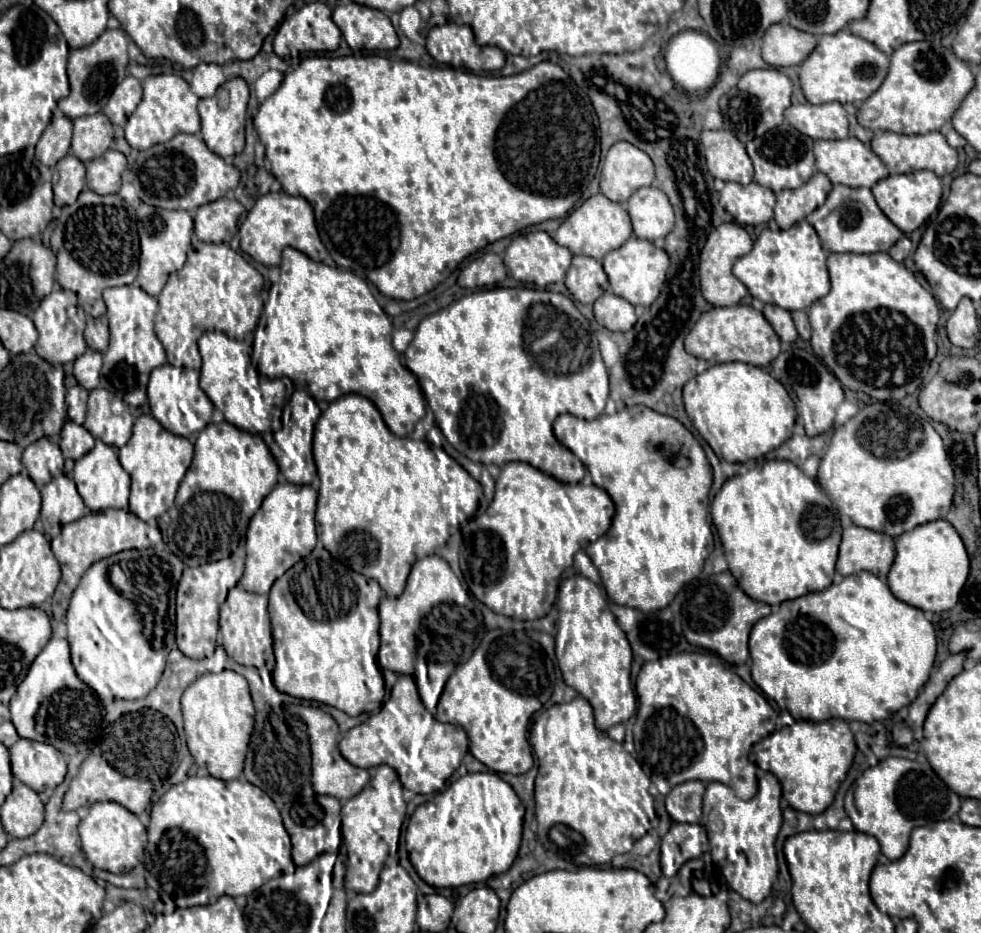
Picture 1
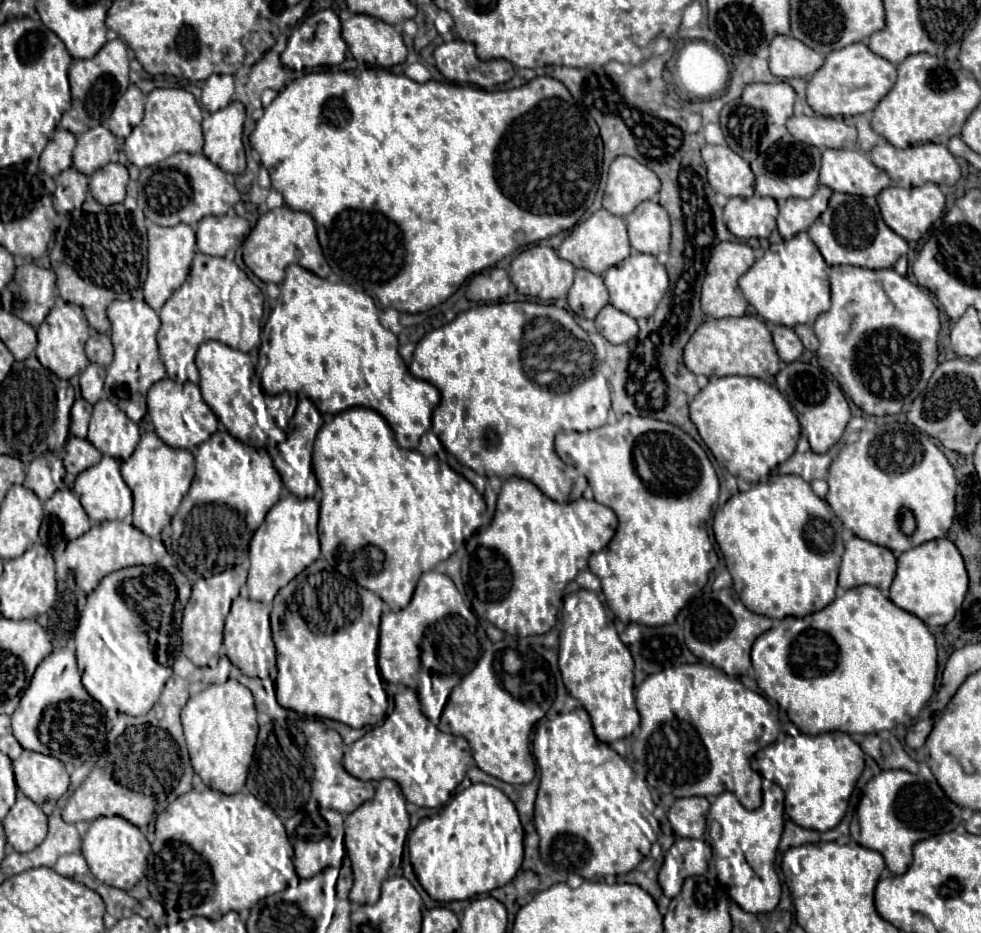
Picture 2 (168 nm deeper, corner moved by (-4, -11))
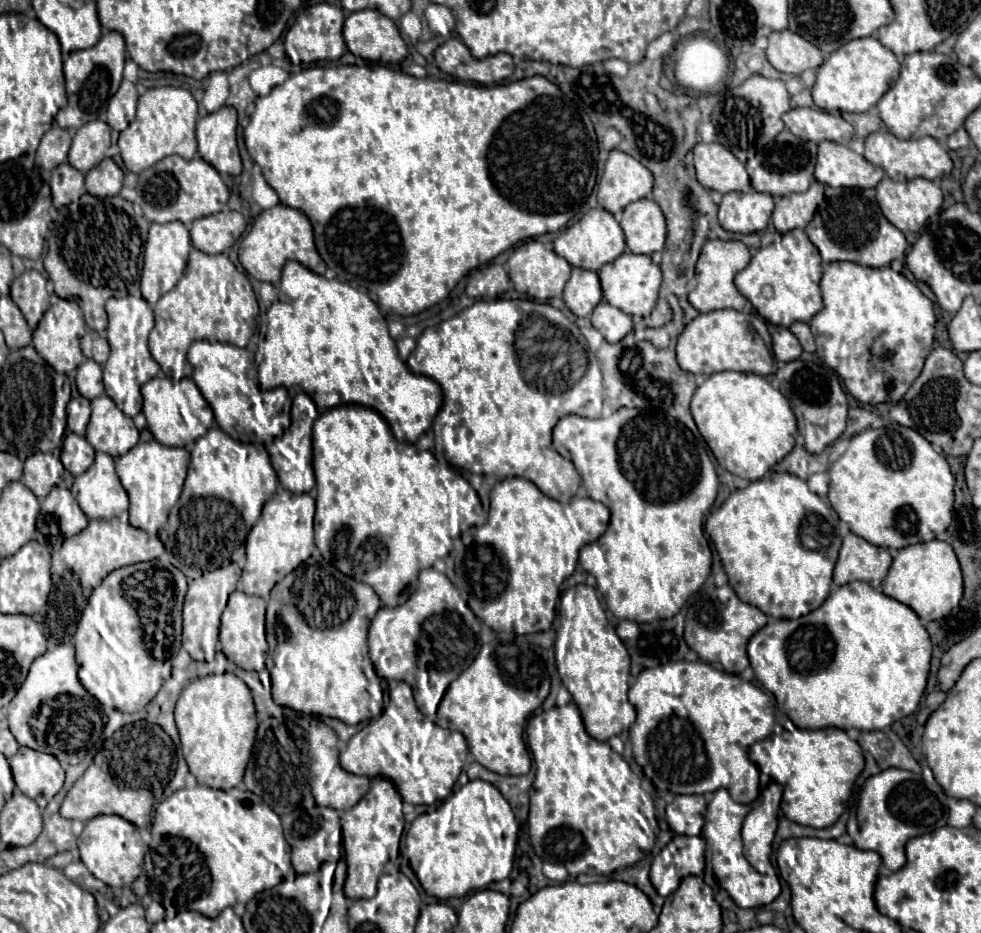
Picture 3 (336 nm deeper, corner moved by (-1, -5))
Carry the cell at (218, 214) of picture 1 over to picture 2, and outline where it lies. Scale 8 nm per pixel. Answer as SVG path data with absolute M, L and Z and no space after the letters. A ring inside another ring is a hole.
M205 216L197 224L197 248L209 256L225 256L229 250L237 250L249 232L249 222L241 216Z

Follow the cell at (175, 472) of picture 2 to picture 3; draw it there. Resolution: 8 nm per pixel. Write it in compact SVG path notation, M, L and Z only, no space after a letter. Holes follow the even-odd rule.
M140 432L140 442L124 454L124 458L116 458L116 472L130 496L130 524L156 536L158 530L166 524L170 508L176 504L188 470L190 454L184 448L170 448L160 442L148 432Z

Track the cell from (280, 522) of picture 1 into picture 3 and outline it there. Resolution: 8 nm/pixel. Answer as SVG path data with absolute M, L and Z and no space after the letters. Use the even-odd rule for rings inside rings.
M278 490L266 504L246 538L246 566L242 570L242 588L246 594L268 600L270 590L314 550L314 498L310 494L292 494Z

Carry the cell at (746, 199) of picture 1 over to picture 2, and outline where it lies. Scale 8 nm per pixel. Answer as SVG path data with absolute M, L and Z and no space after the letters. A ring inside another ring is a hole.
M751 196L751 198L729 198L723 210L723 220L727 230L741 238L769 238L775 230L777 204L771 198Z

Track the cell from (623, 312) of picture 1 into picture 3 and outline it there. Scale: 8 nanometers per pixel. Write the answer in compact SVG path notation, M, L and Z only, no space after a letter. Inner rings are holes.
M602 300L600 306L596 306L596 310L592 312L590 320L592 320L592 326L608 342L620 342L628 332L632 332L632 326L634 326L632 318L628 314L624 314L618 308L614 308L606 300Z

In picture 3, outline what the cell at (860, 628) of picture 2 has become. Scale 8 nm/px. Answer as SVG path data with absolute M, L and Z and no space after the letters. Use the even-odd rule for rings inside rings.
M850 582L840 586L836 592L832 592L826 602L806 614L800 616L798 620L770 620L764 628L760 628L748 642L748 658L750 658L750 666L754 668L756 680L762 684L765 690L772 692L775 696L776 702L786 714L788 718L798 726L798 728L808 728L808 730L816 730L816 728L858 728L858 730L882 730L890 724L894 724L900 718L906 718L908 714L912 714L918 704L920 698L926 690L926 680L928 680L928 670L930 670L930 656L932 656L932 642L930 636L926 632L926 628L920 624L916 612L908 606L904 606L902 602L896 602L894 598L888 598L886 594L874 590L872 586L868 586L866 582Z

